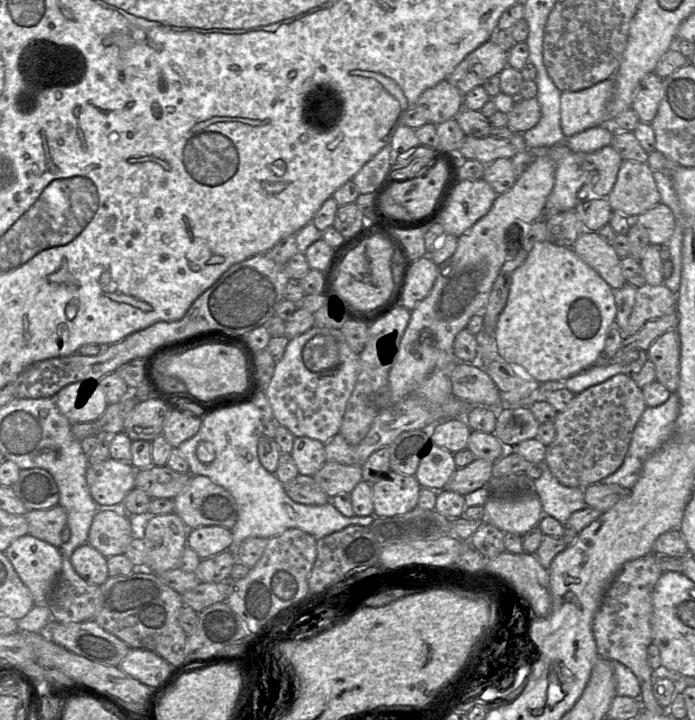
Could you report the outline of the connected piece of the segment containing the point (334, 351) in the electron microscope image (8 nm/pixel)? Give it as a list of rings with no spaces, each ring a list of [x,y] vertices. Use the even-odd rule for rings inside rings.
[[[313,326],[290,339],[282,359],[276,363],[274,374],[264,388],[279,426],[287,428],[294,437],[308,437],[325,444],[340,431],[347,402],[359,373],[359,355],[354,353],[340,329]]]

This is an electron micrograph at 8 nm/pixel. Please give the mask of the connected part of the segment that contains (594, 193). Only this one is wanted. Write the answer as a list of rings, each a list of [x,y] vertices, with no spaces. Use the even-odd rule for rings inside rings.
[[[564,144],[542,151],[555,163],[555,184],[548,197],[545,213],[560,213],[574,210],[582,201],[593,198],[607,198],[612,191],[619,169],[624,161],[612,145],[592,153],[575,153]]]

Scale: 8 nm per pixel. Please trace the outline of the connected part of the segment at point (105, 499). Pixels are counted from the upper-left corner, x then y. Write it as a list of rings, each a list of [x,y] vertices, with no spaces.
[[[109,458],[89,464],[87,483],[100,508],[120,508],[125,497],[135,488],[136,469],[129,462]]]

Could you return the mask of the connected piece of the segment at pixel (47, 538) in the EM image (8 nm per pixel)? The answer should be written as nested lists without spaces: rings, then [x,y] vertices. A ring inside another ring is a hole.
[[[61,505],[29,511],[26,518],[30,535],[55,547],[62,546],[62,530],[68,524],[68,514]]]

